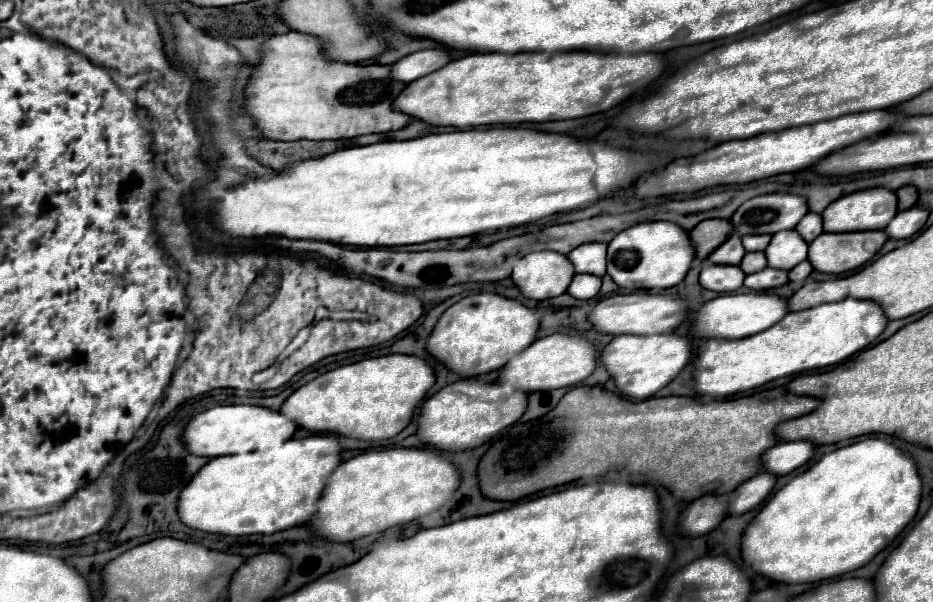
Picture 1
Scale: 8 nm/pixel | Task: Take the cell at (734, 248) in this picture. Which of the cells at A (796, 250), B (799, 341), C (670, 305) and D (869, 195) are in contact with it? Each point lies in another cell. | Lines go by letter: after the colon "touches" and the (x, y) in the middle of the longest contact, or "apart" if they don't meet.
A: apart
B: apart
C: apart
D: apart

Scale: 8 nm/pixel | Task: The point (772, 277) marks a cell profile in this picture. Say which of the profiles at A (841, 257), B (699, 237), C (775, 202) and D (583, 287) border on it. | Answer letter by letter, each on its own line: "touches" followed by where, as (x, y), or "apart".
A: apart
B: apart
C: apart
D: apart

